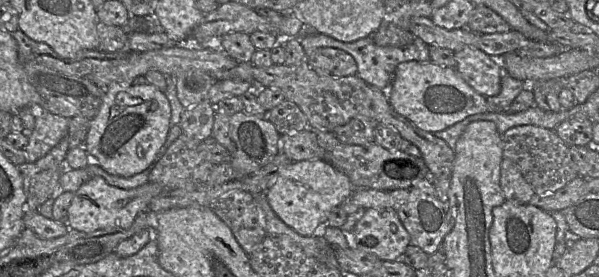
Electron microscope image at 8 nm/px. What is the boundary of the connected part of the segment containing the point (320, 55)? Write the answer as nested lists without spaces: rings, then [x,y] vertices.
[[[320,47],[308,56],[308,63],[320,75],[341,78],[356,75],[354,58],[342,49]]]

